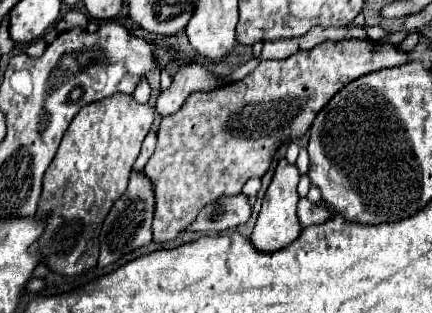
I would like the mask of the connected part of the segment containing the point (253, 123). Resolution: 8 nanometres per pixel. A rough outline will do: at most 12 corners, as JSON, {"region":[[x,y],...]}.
{"region":[[328,40],[190,94],[144,166],[154,242],[262,178],[342,86],[406,64]]}

